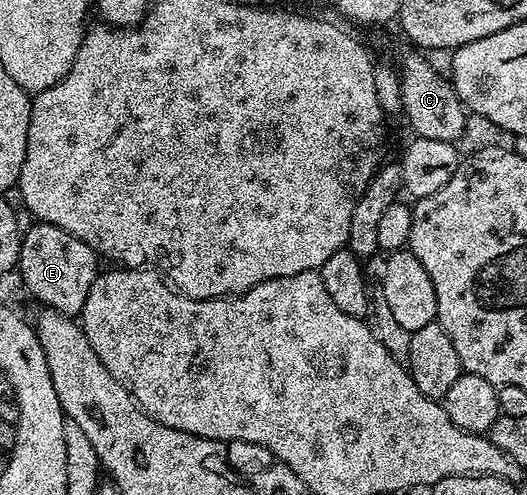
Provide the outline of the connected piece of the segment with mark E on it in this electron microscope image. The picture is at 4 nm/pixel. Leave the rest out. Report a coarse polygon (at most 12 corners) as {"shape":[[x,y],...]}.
{"shape":[[61,226],[22,233],[17,276],[78,317],[100,257]]}

